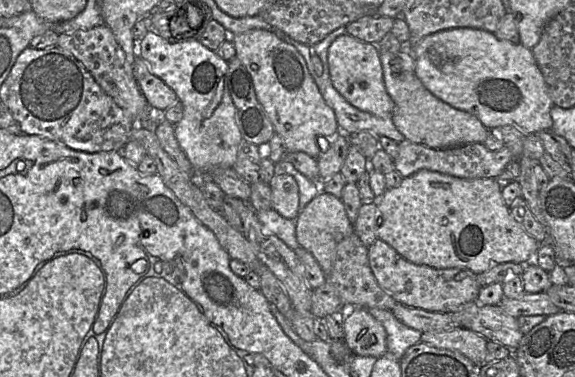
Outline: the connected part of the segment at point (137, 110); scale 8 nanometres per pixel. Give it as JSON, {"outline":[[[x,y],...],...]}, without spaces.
{"outline":[[[102,24],[90,29],[62,33],[58,36],[57,46],[68,50],[78,59],[101,89],[130,117],[135,119],[137,125],[153,126],[162,119],[163,112],[156,112],[148,105],[138,86],[132,65],[127,62],[124,51],[107,25]]]}

